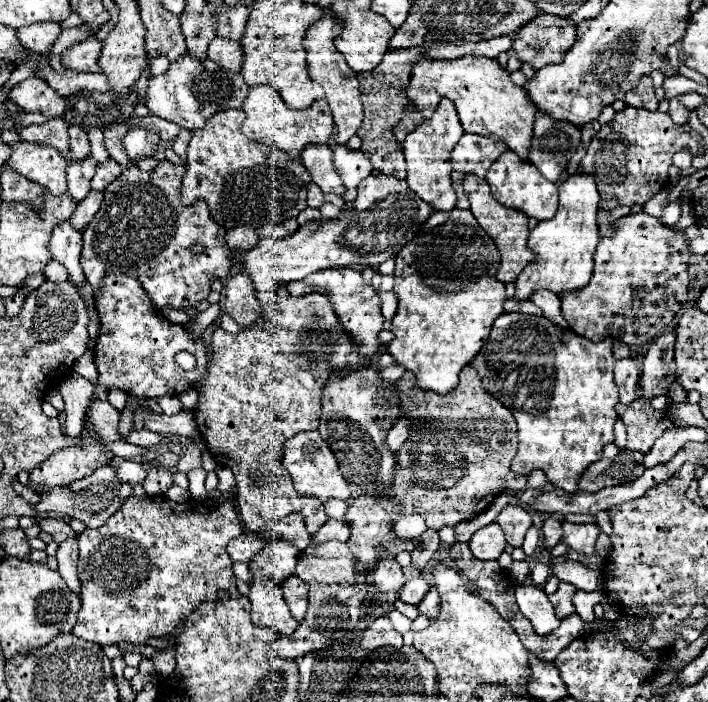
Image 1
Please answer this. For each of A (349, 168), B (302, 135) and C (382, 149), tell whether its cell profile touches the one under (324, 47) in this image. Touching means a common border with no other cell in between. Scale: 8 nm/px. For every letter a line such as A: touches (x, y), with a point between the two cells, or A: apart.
A: touches (335, 136)
B: touches (330, 110)
C: touches (361, 104)

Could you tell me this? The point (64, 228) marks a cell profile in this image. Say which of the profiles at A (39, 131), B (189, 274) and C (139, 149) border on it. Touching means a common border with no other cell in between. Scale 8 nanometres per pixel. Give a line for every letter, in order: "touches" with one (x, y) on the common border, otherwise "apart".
A: apart
B: touches (80, 257)
C: apart

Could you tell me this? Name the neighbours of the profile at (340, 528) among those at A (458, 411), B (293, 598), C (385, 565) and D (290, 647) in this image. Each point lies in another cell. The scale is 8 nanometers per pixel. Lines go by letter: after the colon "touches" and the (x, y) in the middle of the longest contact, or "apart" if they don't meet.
A: touches (349, 527)
B: apart
C: apart
D: touches (327, 540)

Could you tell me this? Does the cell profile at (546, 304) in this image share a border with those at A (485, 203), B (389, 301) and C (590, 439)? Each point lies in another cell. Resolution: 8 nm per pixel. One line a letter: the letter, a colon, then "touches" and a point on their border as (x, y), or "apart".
A: apart
B: apart
C: touches (556, 324)

